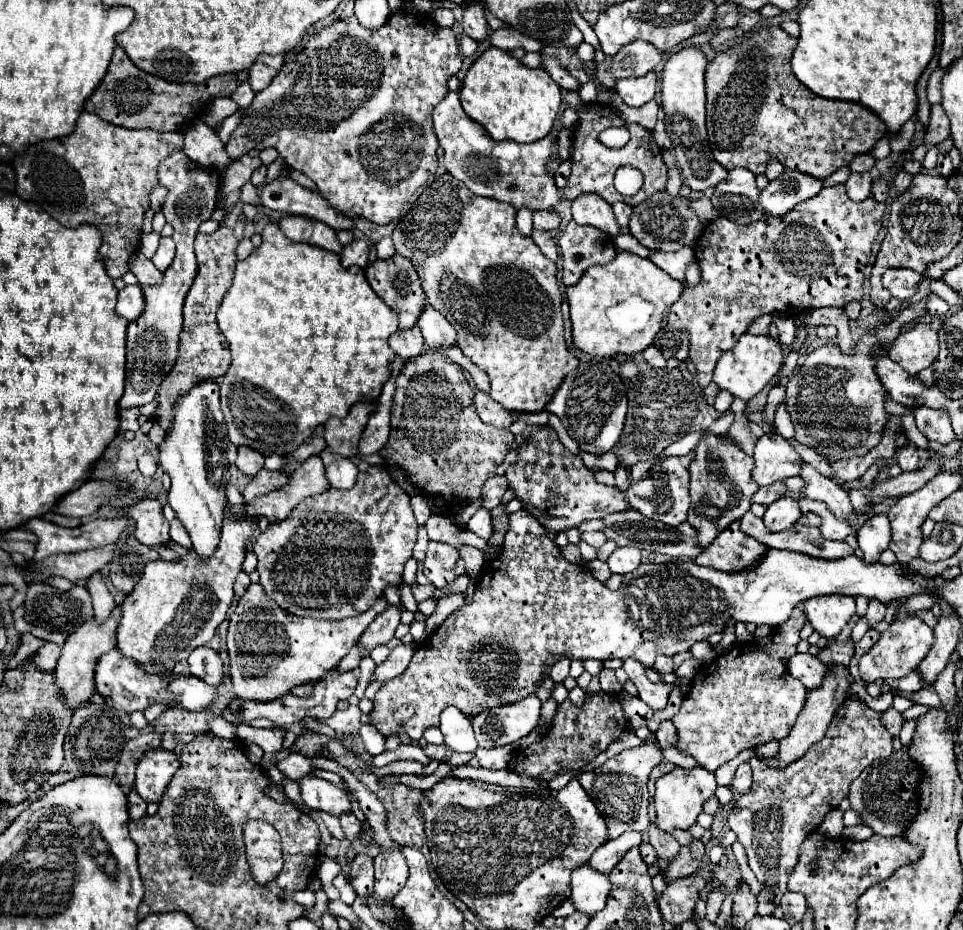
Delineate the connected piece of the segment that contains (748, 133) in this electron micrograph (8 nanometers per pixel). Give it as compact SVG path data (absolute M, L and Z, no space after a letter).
M761 27L753 31L741 45L725 49L709 65L705 73L707 85L707 133L709 147L727 171L743 167L755 175L765 173L769 159L777 159L787 169L825 179L839 167L849 165L857 155L869 153L885 135L883 121L863 105L849 101L831 101L811 93L791 71L791 55L797 39L787 35L781 27Z

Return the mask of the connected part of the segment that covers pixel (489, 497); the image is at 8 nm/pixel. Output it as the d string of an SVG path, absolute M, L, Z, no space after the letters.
M493 475L493 477L489 477L489 481L485 481L485 485L483 485L483 489L481 489L481 507L483 509L487 509L487 511L491 511L491 509L495 509L499 503L501 503L501 497L505 495L505 491L507 491L507 487L505 487L507 483L505 483L505 477L501 475Z

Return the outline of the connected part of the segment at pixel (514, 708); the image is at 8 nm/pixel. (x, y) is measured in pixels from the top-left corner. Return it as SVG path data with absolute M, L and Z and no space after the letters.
M533 693L527 699L495 707L471 717L479 747L501 747L527 737L539 723L541 701Z

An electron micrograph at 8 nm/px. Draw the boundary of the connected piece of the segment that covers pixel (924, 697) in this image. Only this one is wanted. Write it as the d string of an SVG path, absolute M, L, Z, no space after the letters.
M932 686L927 687L925 689L920 689L917 692L906 692L906 691L901 691L899 689L895 689L897 695L912 699L916 701L917 704L922 704L922 705L927 705L927 706L932 706L934 708L940 708L942 707L942 703L940 702L940 698L937 695L936 691L933 688L932 691Z

